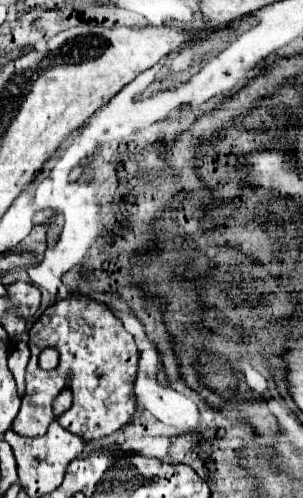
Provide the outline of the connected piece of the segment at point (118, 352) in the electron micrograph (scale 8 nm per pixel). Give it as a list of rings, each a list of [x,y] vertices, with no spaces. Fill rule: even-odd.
[[[72,296],[44,310],[28,336],[30,362],[26,366],[26,390],[22,396],[22,408],[12,422],[12,430],[24,436],[46,434],[54,420],[52,400],[62,388],[72,390],[74,402],[72,408],[58,418],[58,422],[72,434],[82,434],[86,442],[106,438],[130,422],[136,410],[134,380],[140,354],[132,334],[124,330],[112,310],[86,296]],[[44,348],[56,348],[60,352],[60,364],[50,372],[38,366],[38,354]]]

